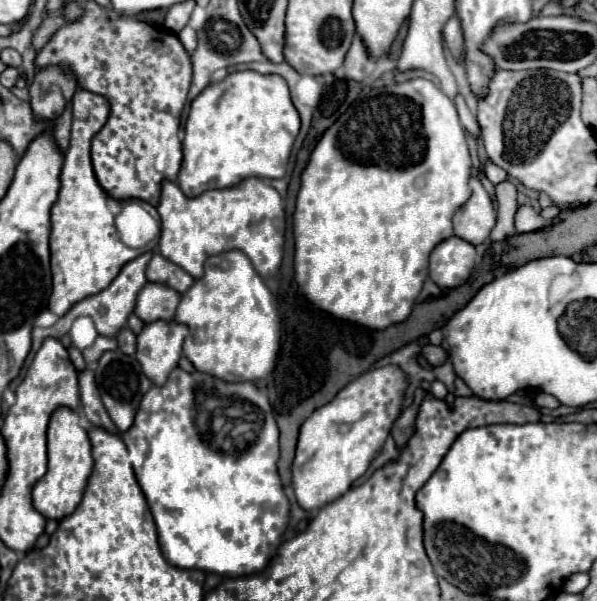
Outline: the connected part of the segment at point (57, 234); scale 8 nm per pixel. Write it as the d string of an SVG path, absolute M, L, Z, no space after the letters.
M77 90L73 96L73 130L71 144L65 154L65 164L61 172L61 190L59 198L51 210L51 274L53 274L53 292L49 298L49 310L57 316L63 316L67 308L79 300L101 292L111 284L119 274L119 268L141 256L143 252L153 250L155 242L148 248L133 250L119 240L115 228L115 216L127 202L109 198L99 186L93 166L91 166L91 140L105 126L109 118L109 100L105 96L93 94L89 90Z

